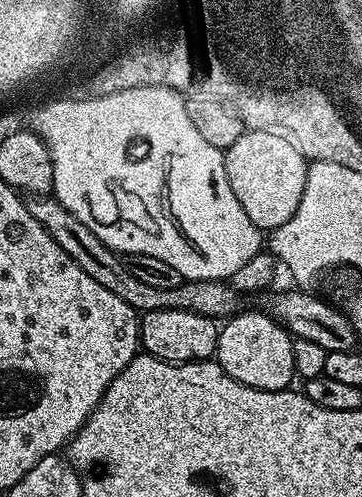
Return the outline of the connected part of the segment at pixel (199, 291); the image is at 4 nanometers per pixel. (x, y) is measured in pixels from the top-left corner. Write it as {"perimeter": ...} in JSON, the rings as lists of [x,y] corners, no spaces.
{"perimeter":[[[30,195],[25,198],[25,202],[32,219],[36,219],[36,223],[43,225],[48,231],[48,235],[52,235],[52,239],[56,239],[56,243],[60,243],[60,247],[69,255],[72,263],[76,263],[76,267],[80,267],[80,271],[92,275],[92,279],[96,279],[96,283],[100,283],[100,287],[108,287],[108,291],[112,291],[112,295],[124,299],[124,303],[128,303],[133,309],[142,313],[151,313],[157,309],[187,309],[193,313],[215,319],[229,319],[239,312],[240,294],[233,285],[226,281],[183,280],[182,285],[175,289],[151,287],[148,283],[140,283],[140,279],[136,279],[136,275],[132,275],[129,264],[119,254],[111,251],[103,241],[96,239],[96,235],[92,235],[92,231],[88,231],[88,227],[84,227],[84,223],[80,223],[80,219],[76,219],[76,215],[72,215],[72,211],[68,211],[68,207],[61,205],[57,197]]]}

